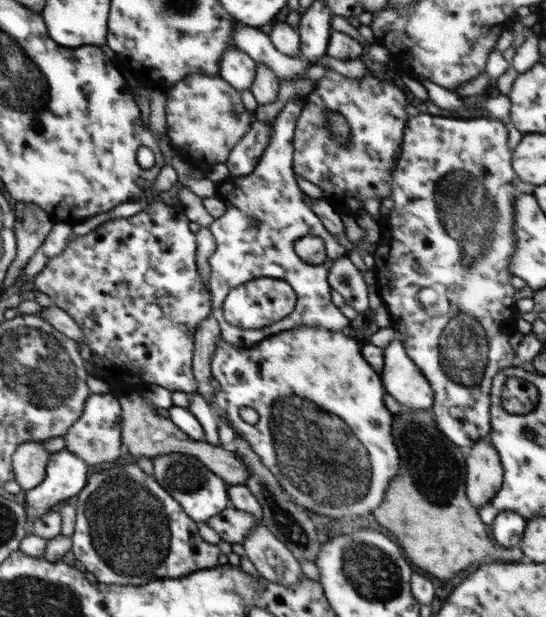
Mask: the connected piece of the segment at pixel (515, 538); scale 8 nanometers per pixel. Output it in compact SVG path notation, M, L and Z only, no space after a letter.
M501 512L492 523L492 538L502 548L517 546L524 536L526 525L527 520L518 512Z

